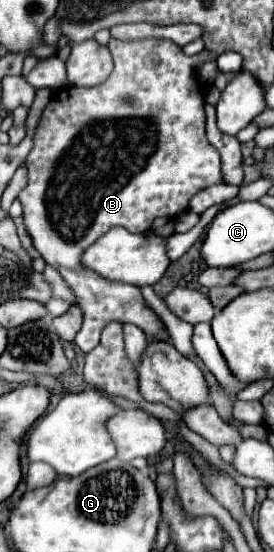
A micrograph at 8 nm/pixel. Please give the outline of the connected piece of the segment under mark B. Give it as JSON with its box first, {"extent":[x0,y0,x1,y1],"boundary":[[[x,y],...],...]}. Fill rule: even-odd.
{"extent":[18,39,224,351],"boundary":[[[110,39],[108,43],[108,49],[114,57],[114,69],[112,69],[112,75],[100,83],[100,85],[94,85],[94,87],[64,87],[62,91],[58,91],[52,101],[46,105],[44,113],[42,113],[42,119],[38,121],[36,129],[34,129],[34,145],[32,145],[32,151],[28,153],[26,157],[26,167],[28,167],[28,187],[18,195],[18,199],[22,201],[24,205],[24,223],[26,223],[26,229],[34,241],[34,247],[40,251],[40,255],[46,259],[48,265],[52,265],[60,275],[62,279],[68,283],[68,287],[72,289],[72,295],[76,297],[76,305],[82,309],[84,313],[84,325],[82,329],[78,331],[74,343],[84,351],[92,351],[92,347],[98,345],[98,339],[100,339],[100,333],[102,329],[112,323],[112,321],[122,321],[122,323],[136,323],[144,333],[146,337],[156,337],[158,341],[166,341],[170,343],[170,333],[166,329],[166,325],[162,323],[162,319],[146,305],[142,293],[138,287],[134,285],[126,285],[122,281],[108,281],[104,277],[100,277],[98,273],[92,273],[88,269],[84,269],[84,265],[80,263],[80,257],[82,253],[90,247],[90,243],[94,243],[100,235],[104,235],[106,231],[110,231],[112,227],[120,225],[128,231],[148,231],[152,221],[156,217],[176,217],[178,213],[186,211],[188,209],[188,203],[190,199],[200,193],[202,189],[210,187],[210,185],[218,185],[218,183],[224,183],[222,179],[222,163],[220,163],[220,153],[216,151],[216,147],[212,147],[206,139],[206,113],[204,113],[204,95],[202,95],[202,89],[200,89],[200,81],[198,81],[198,73],[196,69],[204,63],[204,61],[212,61],[216,59],[216,55],[212,55],[210,51],[202,51],[194,57],[188,57],[184,55],[184,51],[172,43],[172,41],[166,41],[166,39],[142,39],[142,41],[118,41],[118,39]],[[124,95],[132,95],[132,99],[136,99],[136,103],[132,105],[126,105],[124,103]]]}

